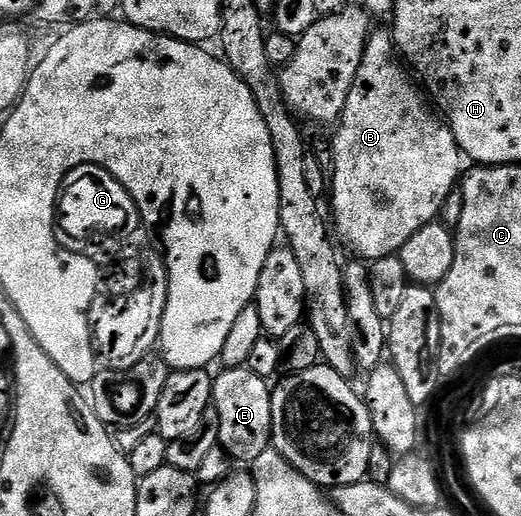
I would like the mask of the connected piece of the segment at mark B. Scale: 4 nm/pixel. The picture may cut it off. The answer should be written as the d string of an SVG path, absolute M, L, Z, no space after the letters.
M376 28L372 32L371 38L367 41L367 50L361 59L361 67L357 67L357 79L353 79L353 87L349 91L349 99L345 99L345 111L343 112L343 116L339 118L337 128L334 130L334 132L336 131L335 146L331 149L331 157L335 160L335 174L332 172L329 177L329 198L331 197L332 209L330 209L330 212L333 214L333 229L337 234L338 240L340 242L343 240L355 252L352 254L356 258L362 259L367 263L376 261L382 257L396 256L401 246L409 239L413 239L413 235L417 235L417 231L421 231L421 227L425 227L428 223L438 218L445 199L455 190L461 181L461 169L459 173L461 154L459 152L459 145L455 142L455 136L451 134L451 126L436 116L432 106L429 104L428 98L421 92L420 86L416 82L415 86L407 78L406 72L408 73L408 70L405 68L404 62L397 56L392 30L390 28Z

